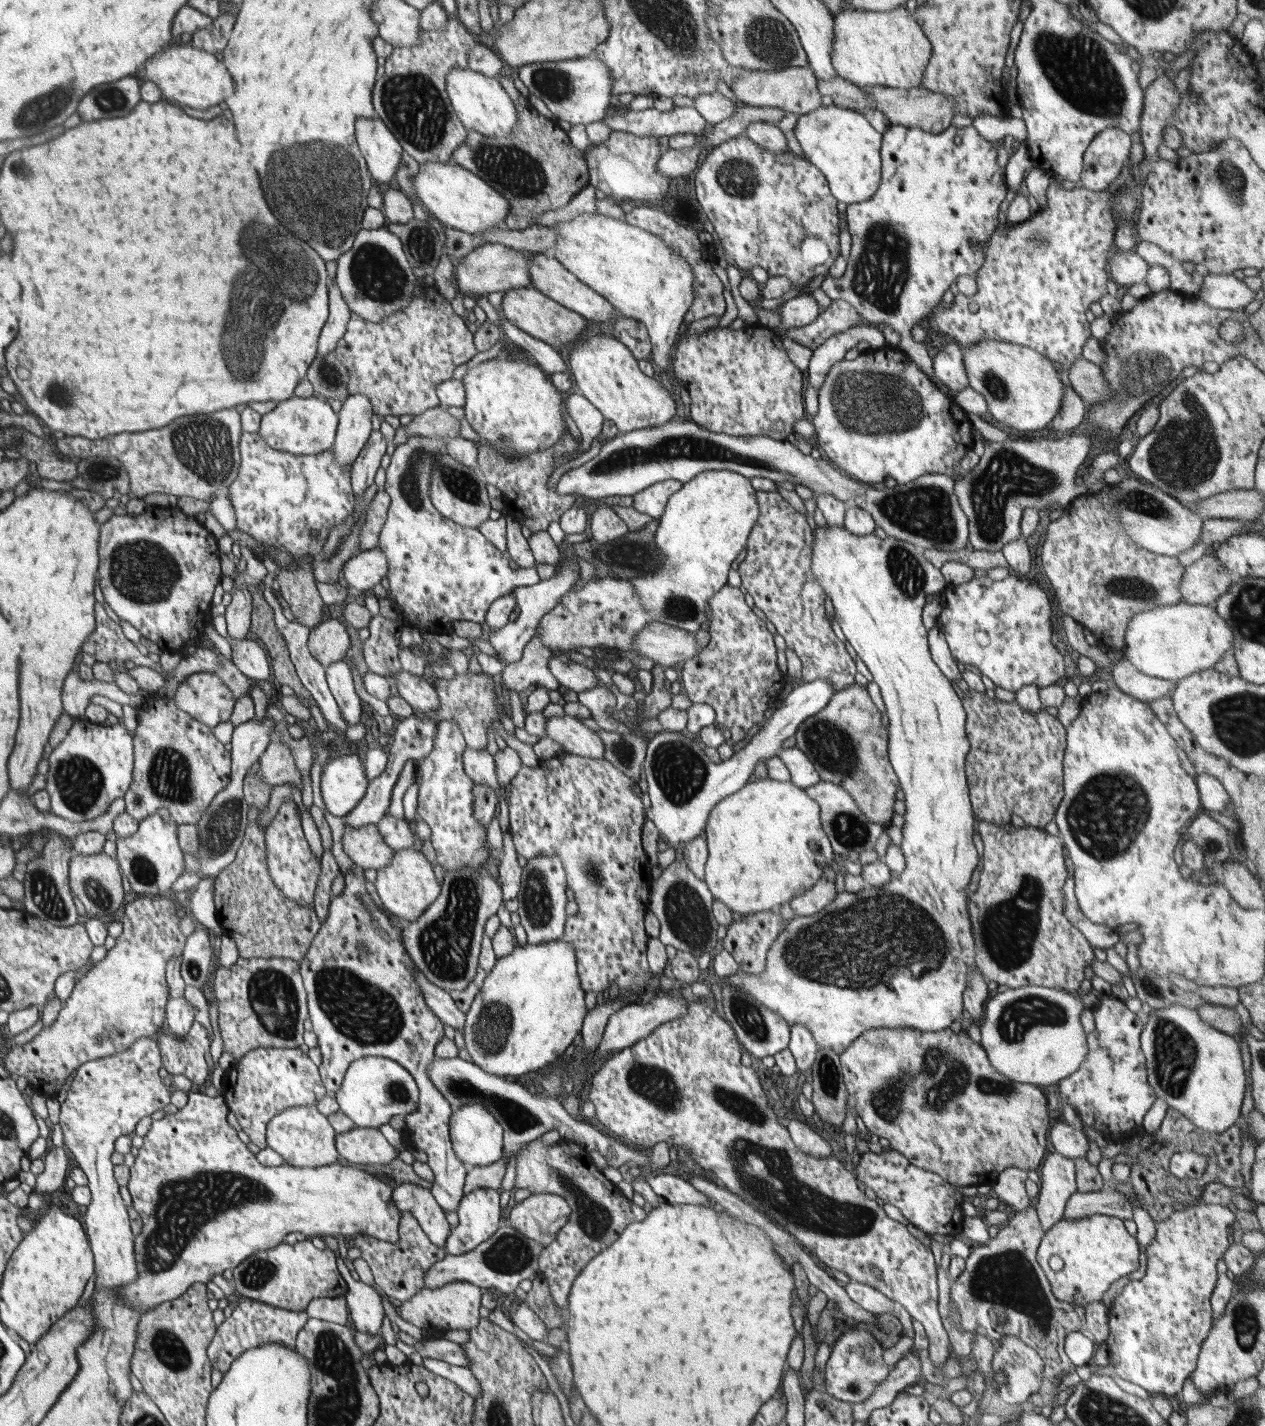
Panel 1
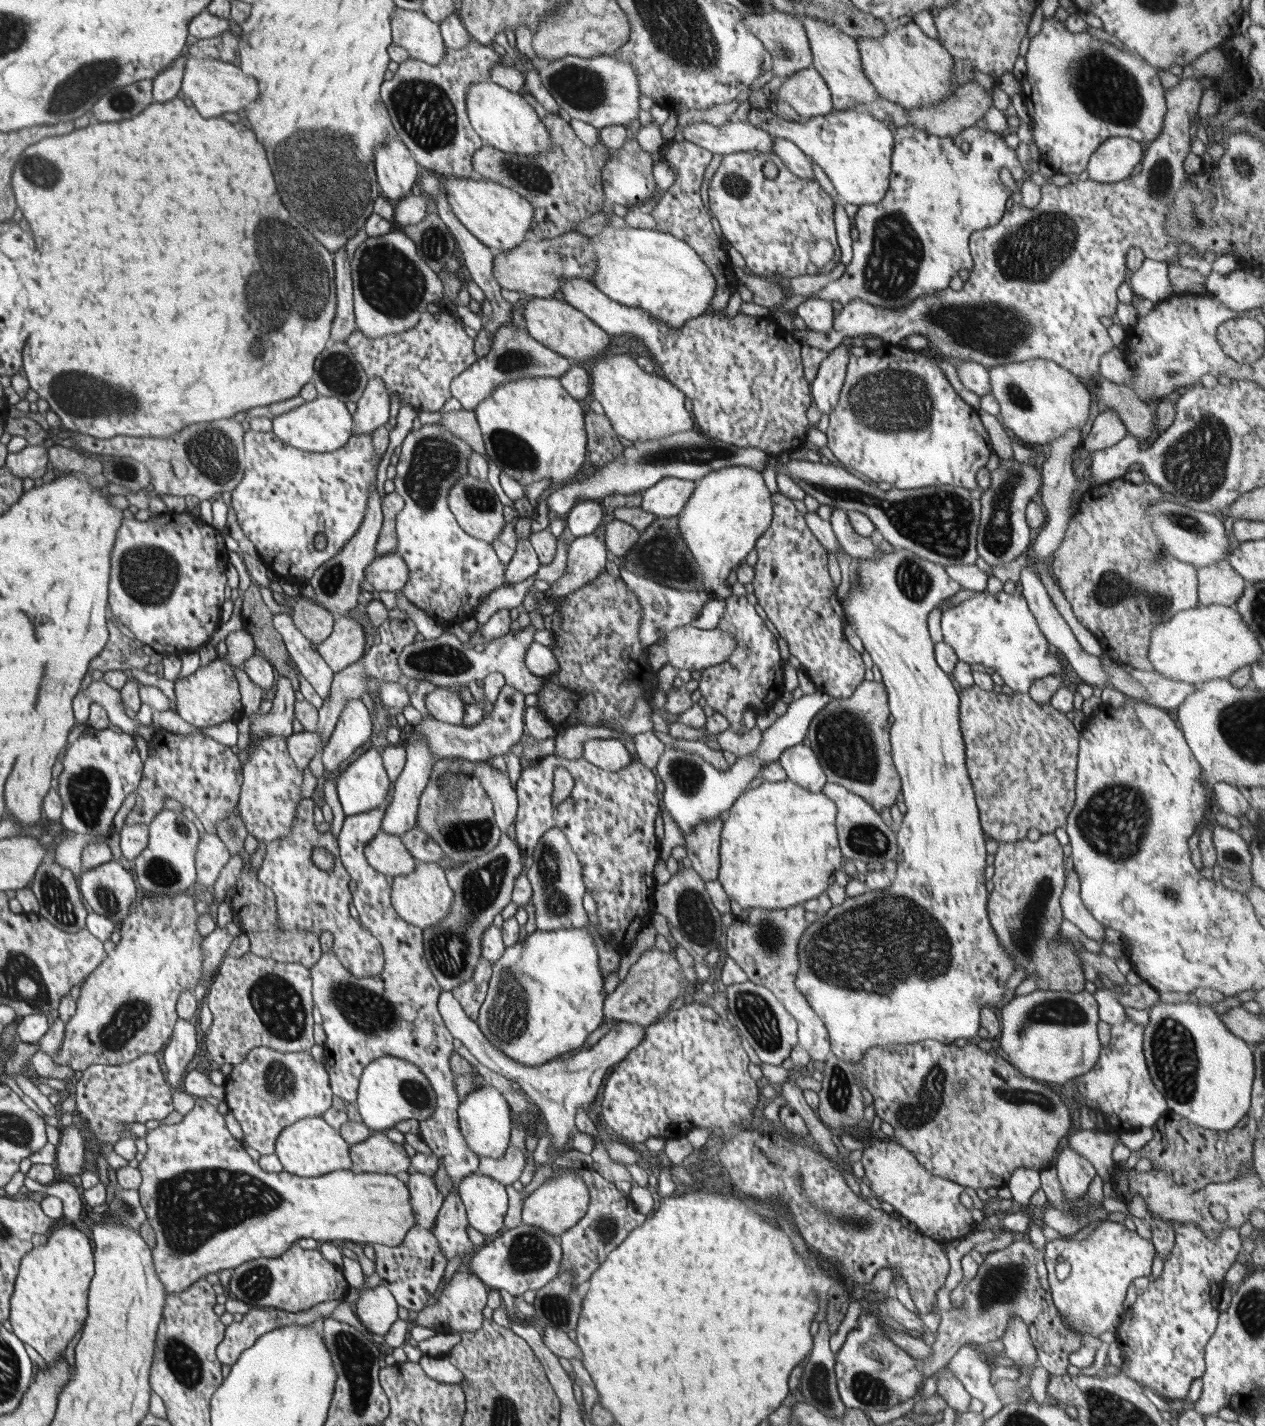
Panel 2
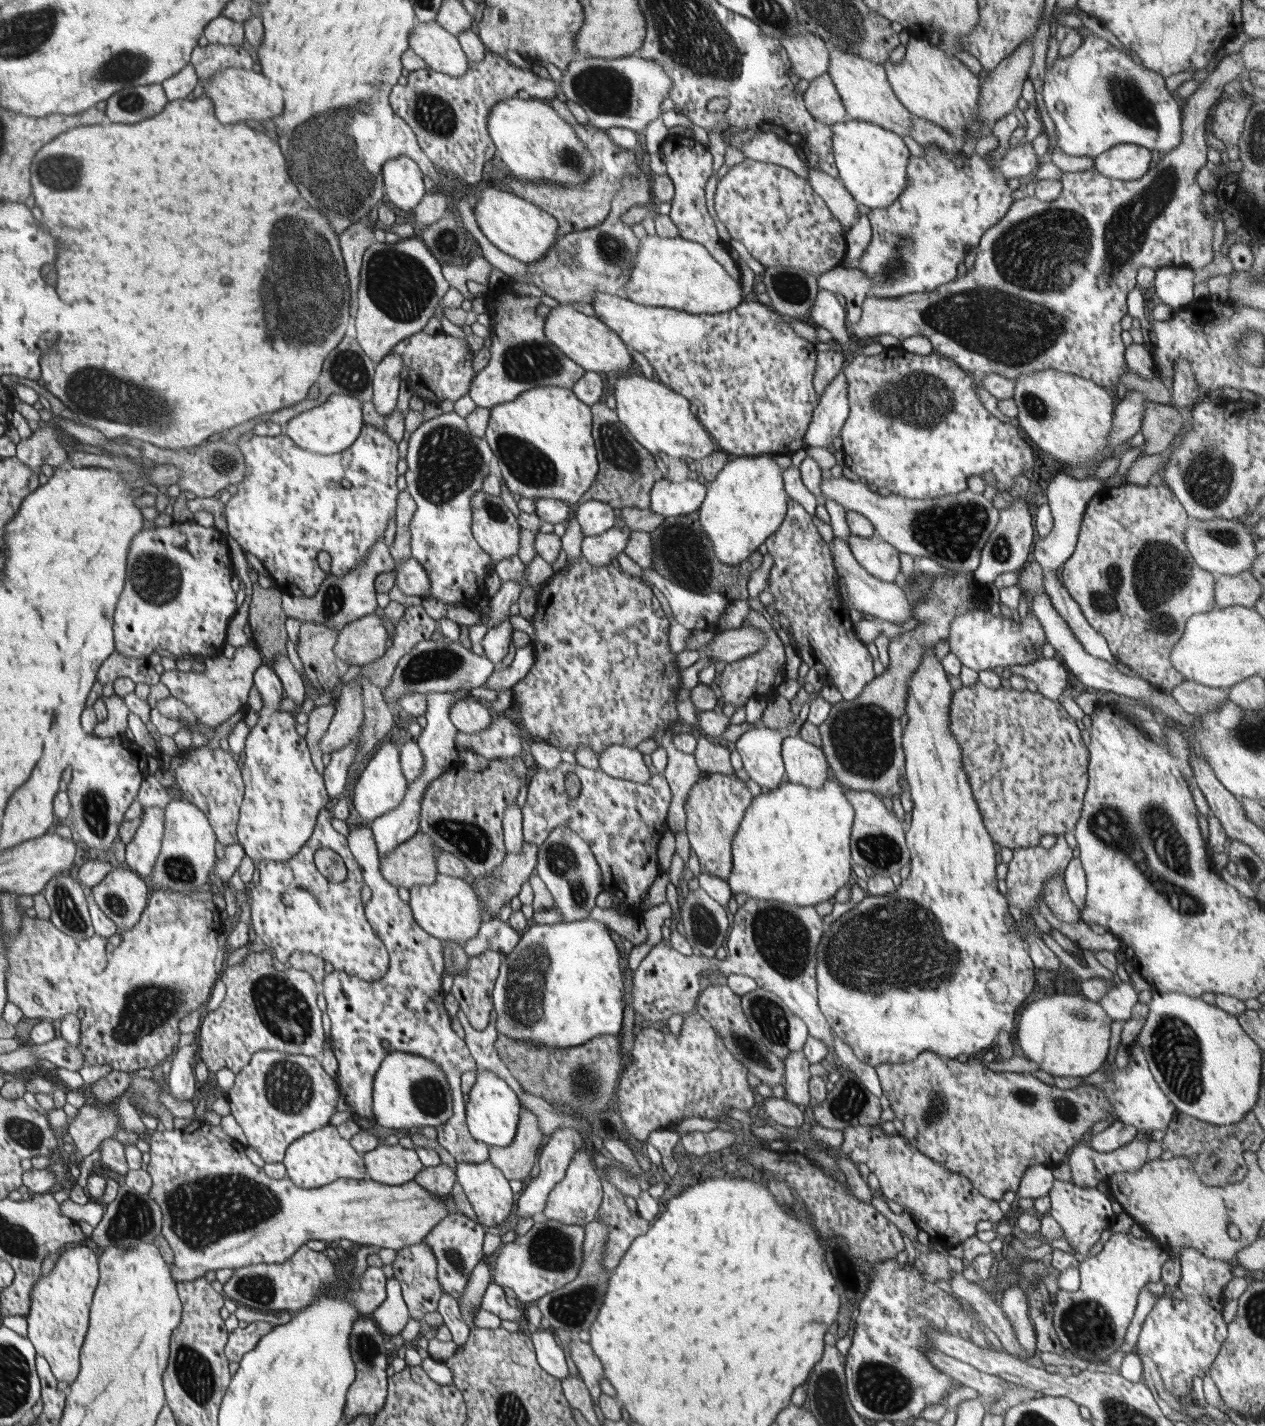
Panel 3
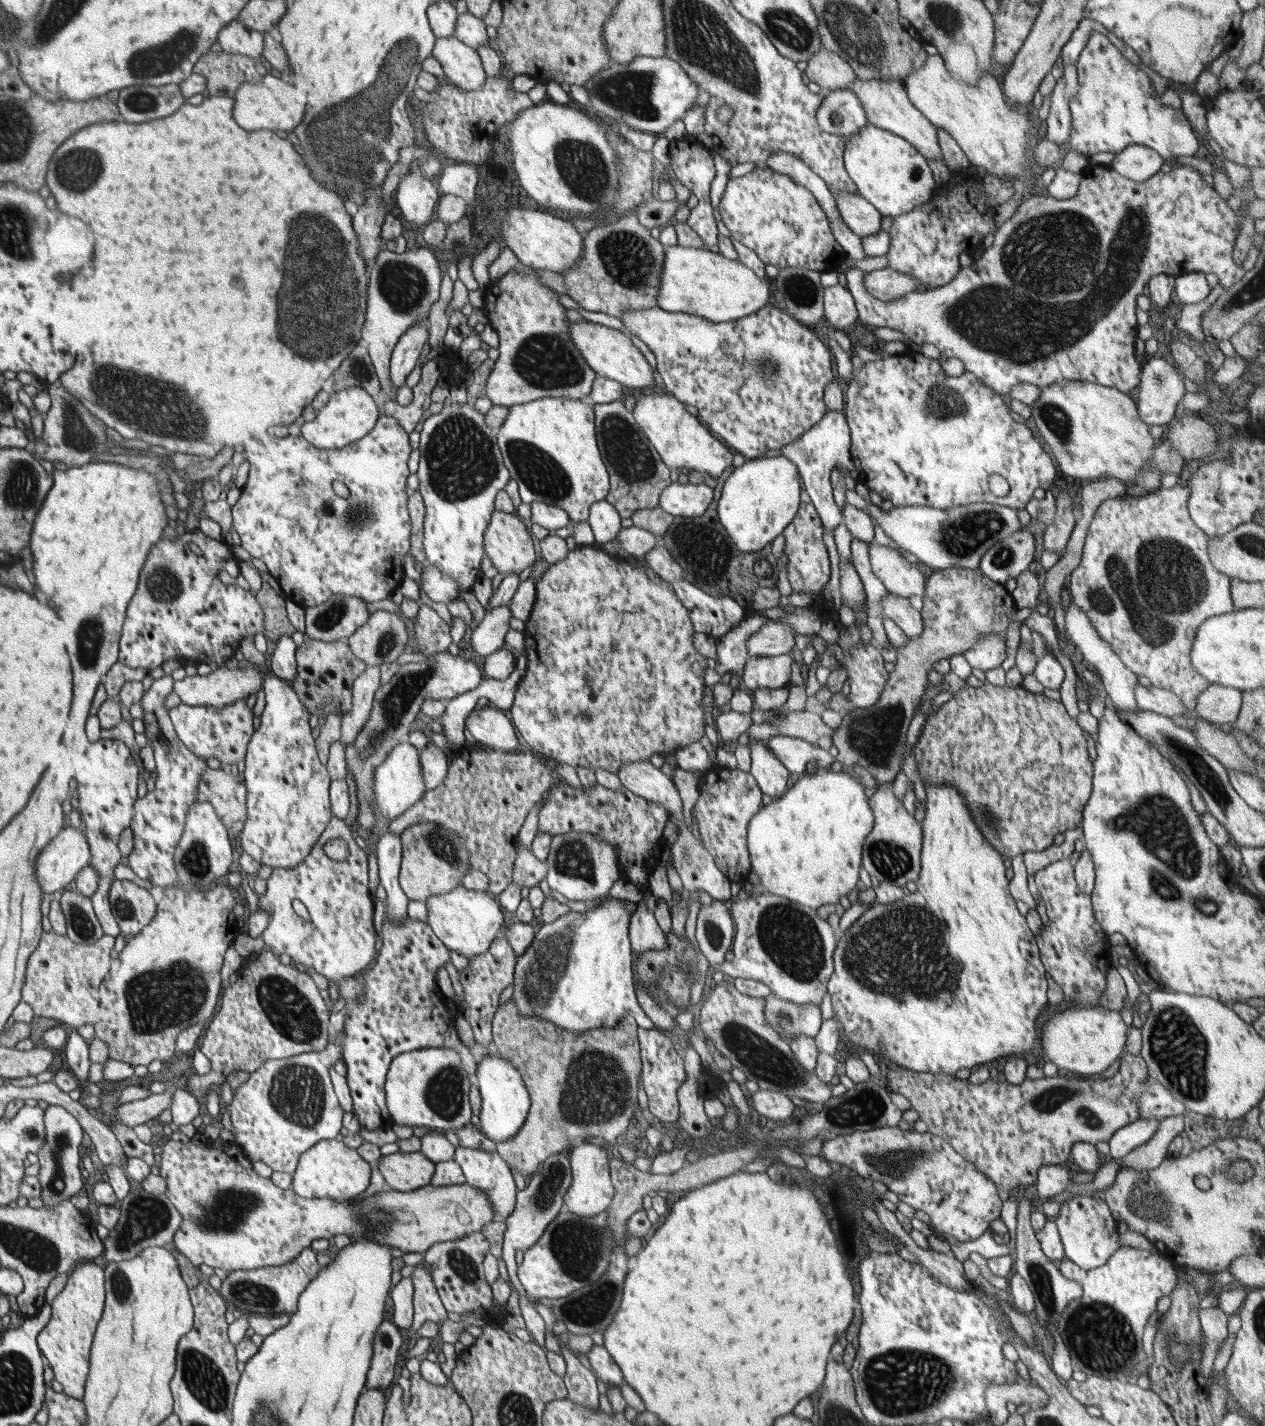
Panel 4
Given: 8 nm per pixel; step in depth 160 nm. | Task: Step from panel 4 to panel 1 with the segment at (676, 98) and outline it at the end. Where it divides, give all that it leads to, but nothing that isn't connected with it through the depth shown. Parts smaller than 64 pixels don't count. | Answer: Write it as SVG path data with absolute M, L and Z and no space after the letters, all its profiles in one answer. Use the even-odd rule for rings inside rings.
M592 56L581 60L525 64L515 69L530 95L545 102L556 120L567 120L572 125L602 121L616 106L612 105L612 79L608 65Z

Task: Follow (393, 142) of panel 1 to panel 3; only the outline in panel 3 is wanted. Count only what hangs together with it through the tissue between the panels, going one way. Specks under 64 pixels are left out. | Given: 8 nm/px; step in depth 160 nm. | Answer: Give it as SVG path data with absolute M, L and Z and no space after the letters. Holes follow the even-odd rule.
M400 155L384 163L384 186L386 201L404 212L412 212L426 195L419 164L409 156Z

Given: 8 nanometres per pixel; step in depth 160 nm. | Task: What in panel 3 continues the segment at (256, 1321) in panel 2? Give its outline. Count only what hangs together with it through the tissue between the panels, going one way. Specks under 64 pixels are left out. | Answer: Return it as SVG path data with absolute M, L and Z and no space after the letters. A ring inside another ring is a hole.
M368 1267L360 1278L361 1294L350 1297L362 1316L371 1316L386 1301L386 1277L381 1268ZM265 1322L252 1323L246 1328L236 1328L230 1332L230 1340L225 1346L225 1353L229 1362L240 1362L243 1356L254 1350L258 1341L272 1331L274 1326Z

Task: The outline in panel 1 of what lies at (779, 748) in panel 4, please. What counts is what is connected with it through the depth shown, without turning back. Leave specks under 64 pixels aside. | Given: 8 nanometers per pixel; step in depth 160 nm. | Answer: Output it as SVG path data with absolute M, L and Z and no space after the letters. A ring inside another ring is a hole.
M798 747L782 748L778 752L791 774L791 782L800 789L808 789L821 782L814 764Z

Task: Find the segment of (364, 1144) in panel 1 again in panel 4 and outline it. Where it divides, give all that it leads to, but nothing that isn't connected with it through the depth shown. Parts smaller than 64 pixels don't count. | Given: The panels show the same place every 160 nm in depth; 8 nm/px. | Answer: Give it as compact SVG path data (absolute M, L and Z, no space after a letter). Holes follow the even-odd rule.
M398 1151L381 1157L379 1169L387 1188L410 1192L432 1184L437 1164L424 1153Z

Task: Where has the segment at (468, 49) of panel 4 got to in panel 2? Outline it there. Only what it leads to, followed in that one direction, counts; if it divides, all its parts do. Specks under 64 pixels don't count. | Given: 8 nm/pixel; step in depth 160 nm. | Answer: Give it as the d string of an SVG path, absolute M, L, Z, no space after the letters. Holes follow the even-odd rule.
M398 8L391 16L394 43L404 47L410 56L426 64L440 64L447 55L447 45L440 25L422 11Z

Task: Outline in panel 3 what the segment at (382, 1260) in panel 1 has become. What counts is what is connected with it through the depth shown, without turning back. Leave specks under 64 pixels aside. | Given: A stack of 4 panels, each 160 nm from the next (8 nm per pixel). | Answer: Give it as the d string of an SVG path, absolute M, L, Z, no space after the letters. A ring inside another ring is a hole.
M425 1242L402 1248L390 1266L393 1268L393 1278L400 1282L402 1297L407 1304L411 1319L420 1321L426 1314L437 1311L441 1296L441 1287L437 1280L437 1261Z

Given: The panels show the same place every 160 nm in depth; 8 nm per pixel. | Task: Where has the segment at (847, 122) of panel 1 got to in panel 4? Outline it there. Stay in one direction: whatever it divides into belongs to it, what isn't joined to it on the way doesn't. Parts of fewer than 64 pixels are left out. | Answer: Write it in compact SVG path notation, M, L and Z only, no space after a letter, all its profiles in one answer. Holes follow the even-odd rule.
M868 124L856 134L848 136L848 140L845 148L845 169L857 186L860 196L876 207L883 216L900 216L912 212L917 206L925 204L935 196L936 182L927 158L915 150L905 138Z

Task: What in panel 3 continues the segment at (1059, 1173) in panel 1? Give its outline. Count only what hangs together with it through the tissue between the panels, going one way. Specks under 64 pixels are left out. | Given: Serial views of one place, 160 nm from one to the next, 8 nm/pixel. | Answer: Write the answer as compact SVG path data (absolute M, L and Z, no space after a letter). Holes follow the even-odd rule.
M1152 1131L1143 1135L1144 1140L1134 1139L1112 1152L1098 1152L1086 1143L1075 1145L1066 1159L1072 1172L1071 1182L1082 1188L1094 1188L1111 1174L1140 1170L1148 1160Z

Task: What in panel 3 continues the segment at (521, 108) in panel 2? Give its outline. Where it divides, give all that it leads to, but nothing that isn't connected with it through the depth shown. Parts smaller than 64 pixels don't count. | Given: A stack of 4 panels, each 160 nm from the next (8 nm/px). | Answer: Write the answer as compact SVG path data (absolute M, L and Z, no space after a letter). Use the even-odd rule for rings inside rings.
M519 97L500 100L491 108L488 117L488 130L495 147L500 154L507 172L513 174L521 180L531 180L531 182L543 182L548 180L554 186L565 186L565 184L581 184L587 182L594 172L594 157L582 140L576 135L576 131L568 121L565 121L548 103L544 100L530 98L520 99Z

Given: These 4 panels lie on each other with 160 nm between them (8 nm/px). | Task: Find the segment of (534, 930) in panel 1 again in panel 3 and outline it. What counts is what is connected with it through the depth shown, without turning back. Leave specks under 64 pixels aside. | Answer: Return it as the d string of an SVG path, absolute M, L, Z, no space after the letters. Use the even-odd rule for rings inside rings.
M557 826L538 848L536 870L554 897L553 907L562 914L562 922L589 919L596 896L603 891L603 874L588 844L570 827Z

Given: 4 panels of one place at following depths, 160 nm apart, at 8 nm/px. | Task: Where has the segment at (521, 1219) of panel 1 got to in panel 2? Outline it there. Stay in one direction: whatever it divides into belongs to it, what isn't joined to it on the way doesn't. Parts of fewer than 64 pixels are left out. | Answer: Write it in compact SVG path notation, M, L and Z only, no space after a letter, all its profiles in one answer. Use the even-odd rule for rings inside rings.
M558 1167L558 1174L545 1181L523 1201L522 1224L541 1228L547 1233L560 1236L566 1230L576 1226L584 1218L590 1204L588 1185L572 1169Z

